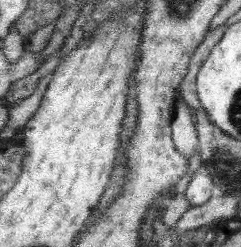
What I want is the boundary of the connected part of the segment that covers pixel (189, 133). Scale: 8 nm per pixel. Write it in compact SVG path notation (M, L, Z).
M180 97L177 105L177 117L174 118L173 136L177 142L178 151L181 151L186 157L196 155L200 147L201 139L199 129L194 123L192 108L188 107L186 99Z

